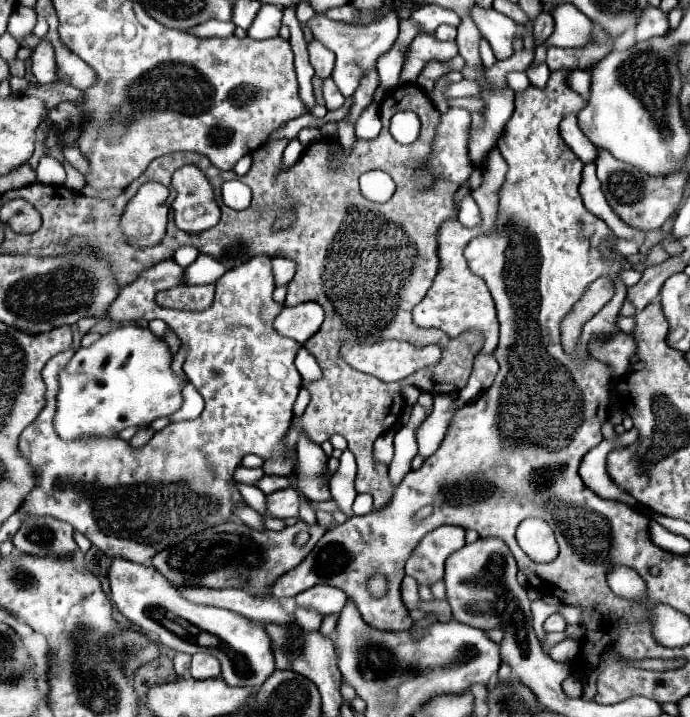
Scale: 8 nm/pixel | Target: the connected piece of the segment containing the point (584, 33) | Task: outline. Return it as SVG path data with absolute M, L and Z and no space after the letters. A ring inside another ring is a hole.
M572 3L554 5L550 15L556 21L556 29L548 37L548 41L536 48L533 65L545 62L548 47L554 45L556 47L580 47L580 45L586 45L588 37L592 35L594 23L582 11L578 11Z

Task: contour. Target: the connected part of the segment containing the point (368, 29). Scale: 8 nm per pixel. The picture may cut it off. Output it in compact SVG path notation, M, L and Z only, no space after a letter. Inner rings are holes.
M388 13L384 19L374 21L370 25L348 25L348 23L330 21L324 15L314 15L306 25L312 27L314 39L322 41L322 45L336 55L336 67L334 67L334 73L332 73L332 79L338 85L338 89L344 97L352 97L352 93L360 85L360 79L368 71L376 69L378 57L388 53L398 39L397 13Z

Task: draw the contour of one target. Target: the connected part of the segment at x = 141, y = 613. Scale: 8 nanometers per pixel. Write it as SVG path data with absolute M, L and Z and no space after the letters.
M114 559L108 571L112 603L118 611L144 633L158 637L162 645L182 653L210 653L222 665L222 679L230 687L258 689L270 673L274 673L274 657L270 639L262 627L252 625L250 619L208 605L194 605L186 601L154 567L144 567L128 559Z

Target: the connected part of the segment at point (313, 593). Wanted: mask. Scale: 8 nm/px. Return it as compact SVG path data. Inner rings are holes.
M316 585L316 587L302 591L294 599L302 607L314 609L322 615L330 615L330 613L342 611L342 607L346 603L346 593L342 593L340 589L334 589L332 585Z

